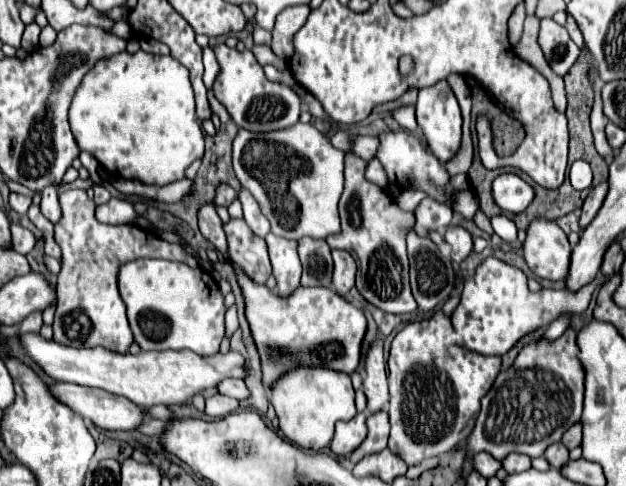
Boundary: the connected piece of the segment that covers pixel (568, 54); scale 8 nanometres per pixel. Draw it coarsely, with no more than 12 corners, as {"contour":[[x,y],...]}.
{"contour":[[540,22],[538,44],[552,70],[564,76],[580,56],[568,30]]}

